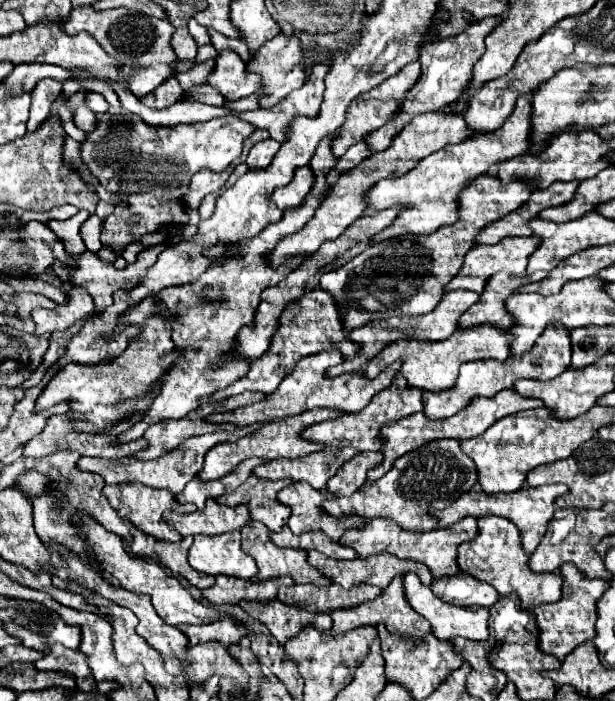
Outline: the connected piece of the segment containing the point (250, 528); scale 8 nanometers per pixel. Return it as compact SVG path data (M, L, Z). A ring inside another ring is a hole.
M248 521L242 529L242 551L248 553L256 565L258 565L258 575L252 577L250 581L256 581L256 583L262 583L266 579L272 579L272 577L282 577L282 575L290 575L294 579L296 585L306 585L306 583L316 583L316 587L326 587L330 581L320 575L320 571L316 571L314 567L310 567L306 563L306 551L302 549L282 549L278 545L274 545L268 537L268 527L264 527L264 523L258 523L258 521Z

